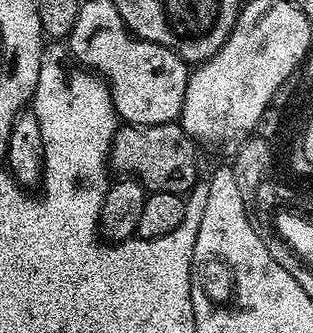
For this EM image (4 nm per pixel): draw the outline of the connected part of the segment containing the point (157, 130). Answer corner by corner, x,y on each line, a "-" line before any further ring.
178,121
156,126
120,125
111,143
109,166
123,176
139,179
148,192
173,192
186,196
195,188
199,174
199,162
195,159
197,143
183,131

